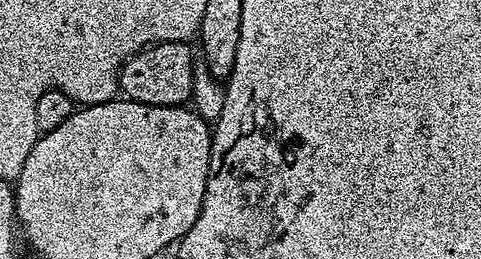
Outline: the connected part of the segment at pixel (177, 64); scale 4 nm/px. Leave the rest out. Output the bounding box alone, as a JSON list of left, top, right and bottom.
[119,42,197,106]

